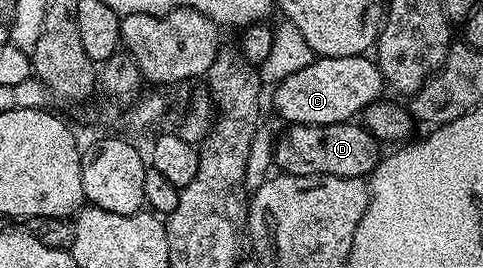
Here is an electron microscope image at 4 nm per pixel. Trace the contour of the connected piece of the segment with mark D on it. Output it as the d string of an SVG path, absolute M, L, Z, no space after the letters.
M357 121L337 122L327 126L287 125L274 144L273 165L292 176L340 176L365 179L380 161L380 143Z

